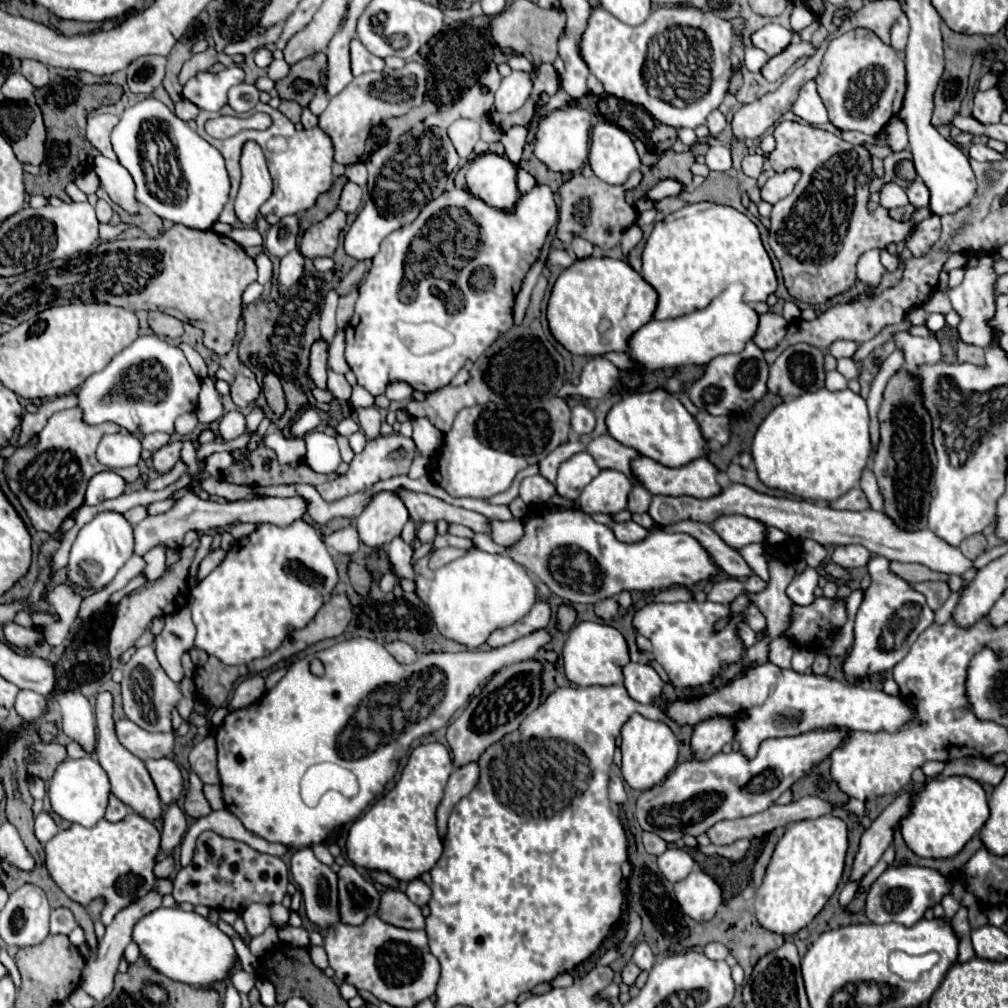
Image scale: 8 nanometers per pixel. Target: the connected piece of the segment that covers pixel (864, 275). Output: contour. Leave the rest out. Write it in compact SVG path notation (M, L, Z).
M872 249L864 253L858 261L858 279L868 289L876 289L882 281L882 275L884 275L884 267L880 263L880 249Z

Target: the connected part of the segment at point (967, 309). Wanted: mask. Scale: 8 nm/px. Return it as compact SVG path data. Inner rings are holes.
M980 255L976 267L964 267L964 281L950 291L952 309L960 315L958 333L960 339L966 343L974 343L978 347L988 345L988 337L992 337L992 331L986 325L986 319L992 317L994 309L994 285L998 281L998 273L994 271L994 255Z

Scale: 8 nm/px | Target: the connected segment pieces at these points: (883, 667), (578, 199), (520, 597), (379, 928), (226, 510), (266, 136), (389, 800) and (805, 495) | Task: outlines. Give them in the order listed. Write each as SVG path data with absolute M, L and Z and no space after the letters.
M874 557L868 563L870 587L856 613L854 643L850 651L844 655L840 669L848 685L858 685L858 681L866 677L874 677L878 673L892 669L906 657L908 649L918 639L918 635L934 621L934 611L928 609L926 599L920 597L920 593L916 593L908 585L908 581L890 573L888 563L890 561L884 557Z
M640 171L632 173L632 177L624 185L608 185L598 177L574 175L560 187L560 207L558 207L558 239L568 247L572 237L584 237L600 249L612 249L620 243L622 233L634 225L638 213L632 205L624 201L624 193L630 187L640 183Z
M470 549L464 557L436 569L432 579L428 559L420 559L414 565L414 573L416 595L430 607L440 633L468 647L480 647L494 629L516 623L536 603L532 577L508 555L490 555L480 549Z
M368 917L360 927L330 925L324 937L324 949L340 981L368 991L392 1007L412 1007L416 1001L432 997L440 979L440 963L428 949L426 931L400 929L378 917Z
M188 493L186 497L182 497L180 501L176 501L176 505L162 513L162 515L148 515L144 521L140 521L134 527L134 553L144 555L150 549L164 545L164 547L174 547L178 549L182 545L182 539L188 531L196 531L196 533L206 533L210 529L220 529L238 521L248 521L248 523L274 523L274 525L290 525L296 519L302 519L302 515L306 513L306 503L300 497L290 497L290 499L280 499L280 497L258 497L258 499L250 499L250 501L204 501L200 497L196 497L194 493Z
M258 103L250 113L268 113L272 117L272 125L264 131L256 131L256 129L244 129L228 139L214 139L210 137L206 131L204 131L204 123L208 119L214 119L214 117L220 117L220 115L232 115L236 117L236 111L228 105L224 105L218 113L210 113L210 111L200 111L200 115L196 117L196 123L198 123L198 135L204 137L210 145L214 145L224 161L226 161L226 169L228 173L232 175L232 189L230 189L230 201L226 203L224 211L220 215L224 215L222 223L228 223L228 225L236 225L236 213L234 213L234 197L236 197L236 191L238 191L238 181L240 181L240 173L234 169L234 167L240 167L240 149L244 145L246 139L254 139L262 149L264 149L264 155L266 155L266 161L268 161L268 169L270 169L270 175L274 179L274 191L270 195L270 199L262 205L260 213L262 215L268 215L268 213L274 213L278 217L284 217L288 213L300 213L300 211L306 211L310 209L318 195L326 193L332 185L332 141L328 141L328 137L324 137L324 133L320 133L320 129L302 129L302 131L296 131L292 121L288 121L288 117L284 117L278 109L272 109L270 105L264 105L264 103Z
M442 743L418 745L394 785L380 801L376 801L362 817L358 817L346 839L346 853L356 867L386 871L398 881L410 883L430 871L442 855L442 839L436 831L436 807L442 801L446 781L454 765Z
M818 389L774 407L752 439L752 459L760 481L806 501L834 501L850 491L872 451L866 401L850 391Z

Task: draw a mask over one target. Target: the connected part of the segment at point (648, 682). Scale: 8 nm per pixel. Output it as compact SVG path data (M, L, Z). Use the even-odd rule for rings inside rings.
M628 663L624 669L624 687L628 695L638 703L656 703L662 697L662 679L650 665L640 663Z

